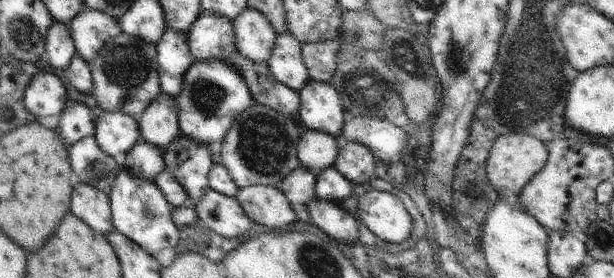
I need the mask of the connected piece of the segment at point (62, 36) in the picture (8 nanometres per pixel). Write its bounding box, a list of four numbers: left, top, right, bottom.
[44,22,76,69]

